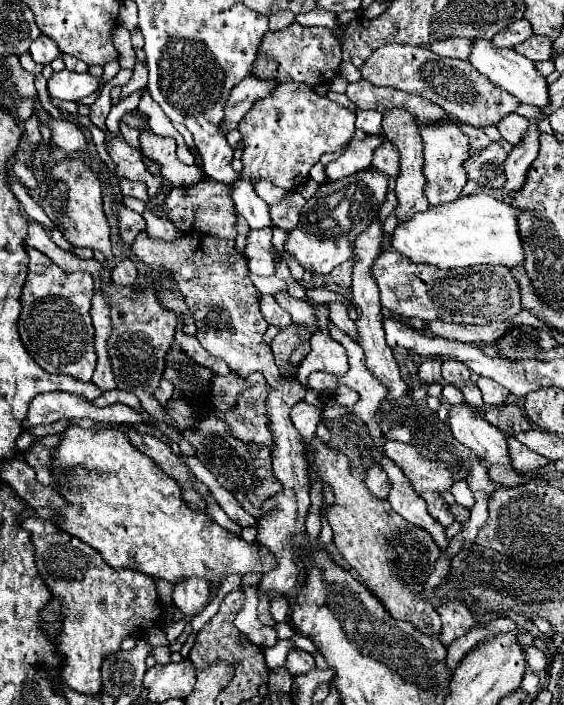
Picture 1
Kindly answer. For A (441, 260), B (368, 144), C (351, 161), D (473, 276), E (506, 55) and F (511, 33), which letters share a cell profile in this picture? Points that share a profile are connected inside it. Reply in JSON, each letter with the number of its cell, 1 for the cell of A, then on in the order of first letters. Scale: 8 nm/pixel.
{"A":1,"B":2,"C":2,"D":3,"E":4,"F":5}

